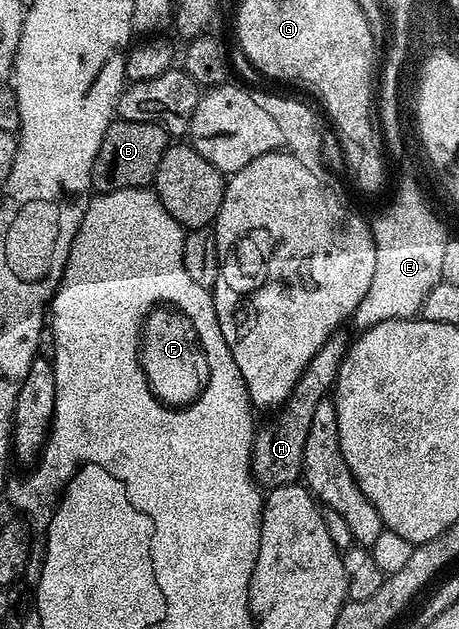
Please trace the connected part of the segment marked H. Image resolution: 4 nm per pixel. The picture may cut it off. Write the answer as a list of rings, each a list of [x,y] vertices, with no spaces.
[[[339,329],[328,337],[328,341],[322,346],[320,353],[316,353],[316,357],[312,357],[312,361],[300,377],[300,381],[296,381],[289,399],[277,412],[277,415],[279,414],[278,420],[275,423],[268,424],[263,431],[261,428],[255,434],[254,450],[250,456],[250,472],[254,475],[254,482],[259,487],[269,489],[299,482],[302,466],[304,465],[304,441],[308,441],[308,429],[312,426],[312,413],[316,413],[316,405],[320,405],[320,401],[331,394],[334,382],[338,379],[338,367],[342,364],[344,356],[346,356],[346,348],[352,342],[351,336],[346,336],[344,332],[345,330]]]

